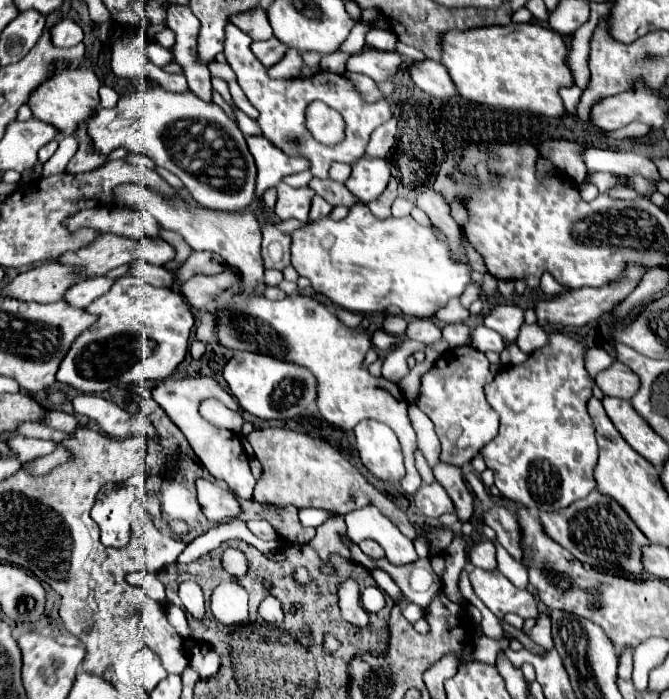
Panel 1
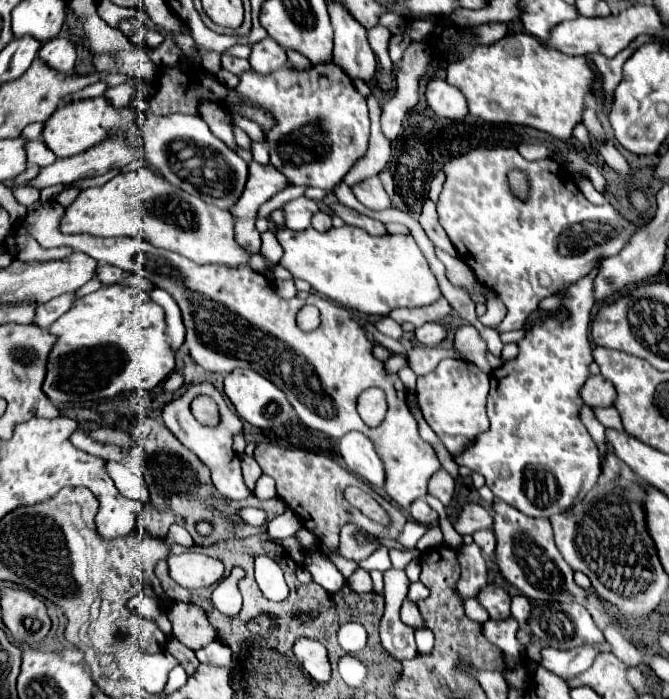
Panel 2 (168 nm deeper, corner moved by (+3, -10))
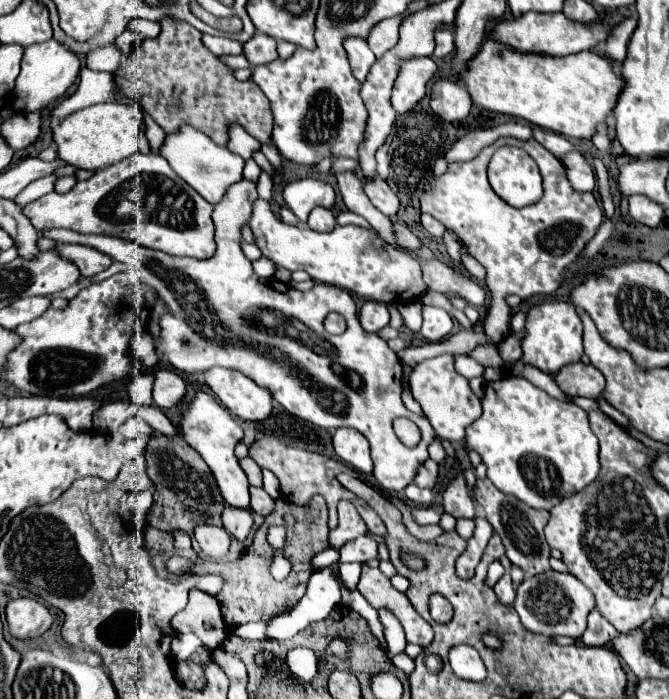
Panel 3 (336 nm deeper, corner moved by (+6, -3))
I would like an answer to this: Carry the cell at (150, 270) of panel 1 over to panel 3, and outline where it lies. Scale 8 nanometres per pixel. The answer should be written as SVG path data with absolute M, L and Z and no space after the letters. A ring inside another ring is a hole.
M56 244L54 248L64 260L72 262L80 268L82 276L94 276L102 270L106 270L112 264L112 258L102 254L96 248L82 246L82 244Z

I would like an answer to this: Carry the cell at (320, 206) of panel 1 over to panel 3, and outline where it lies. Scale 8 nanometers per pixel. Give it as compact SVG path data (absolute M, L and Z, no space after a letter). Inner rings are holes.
M314 208L314 210L310 212L306 224L308 224L308 228L312 228L312 230L316 230L316 232L330 232L330 230L334 230L336 220L334 220L334 216L332 216L330 210Z

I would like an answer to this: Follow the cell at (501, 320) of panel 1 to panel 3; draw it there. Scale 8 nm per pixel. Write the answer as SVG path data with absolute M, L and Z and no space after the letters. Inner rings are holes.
M498 138L494 144L486 146L474 160L468 162L454 162L448 166L448 170L442 176L436 176L430 184L428 190L422 192L420 196L420 210L432 214L436 220L440 220L446 228L452 228L458 238L468 246L470 254L486 268L486 286L490 290L490 304L488 304L488 316L482 320L484 334L488 336L492 346L500 346L510 333L511 308L505 302L508 294L518 294L518 296L532 296L532 294L552 294L560 286L562 272L568 264L572 264L578 254L582 252L584 244L596 234L598 226L602 224L602 210L592 194L576 194L572 188L568 188L568 178L564 176L564 166L560 160L550 154L542 144L538 144L534 138L528 140L518 140L518 138ZM504 144L514 144L524 148L538 164L540 174L544 178L544 196L526 208L512 208L496 192L492 192L488 180L486 180L486 166L490 156Z

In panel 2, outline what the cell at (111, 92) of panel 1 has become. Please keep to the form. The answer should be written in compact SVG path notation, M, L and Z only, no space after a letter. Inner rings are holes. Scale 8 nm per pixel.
M129 81L129 83L121 83L117 87L111 87L105 97L109 99L109 103L117 109L117 111L123 111L131 99L135 97L135 81Z

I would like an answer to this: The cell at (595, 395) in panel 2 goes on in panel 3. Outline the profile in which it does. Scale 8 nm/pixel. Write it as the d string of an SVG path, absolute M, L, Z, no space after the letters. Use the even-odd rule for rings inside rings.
M566 364L558 370L558 374L552 376L554 382L560 386L560 390L568 396L586 396L586 398L598 398L606 386L606 380L598 368L592 364Z

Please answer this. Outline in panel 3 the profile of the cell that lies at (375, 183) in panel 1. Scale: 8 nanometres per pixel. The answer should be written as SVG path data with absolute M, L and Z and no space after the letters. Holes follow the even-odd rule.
M376 178L376 180L370 180L370 182L364 182L364 192L366 196L370 198L370 202L388 218L396 216L398 208L400 208L400 200L398 196L390 190L390 186L382 180L382 178Z

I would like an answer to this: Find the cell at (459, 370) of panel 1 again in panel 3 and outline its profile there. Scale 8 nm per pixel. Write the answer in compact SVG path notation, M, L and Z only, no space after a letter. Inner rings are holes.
M440 354L416 364L410 374L410 390L414 400L422 406L434 432L448 442L462 442L466 428L482 414L482 402L468 386L468 380L454 370L452 354Z

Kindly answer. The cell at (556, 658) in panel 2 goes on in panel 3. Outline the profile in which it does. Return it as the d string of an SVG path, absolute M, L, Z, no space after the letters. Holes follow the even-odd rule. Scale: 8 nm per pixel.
M594 608L588 614L588 628L582 634L584 646L606 646L608 640L612 640L616 636L618 636L618 630Z

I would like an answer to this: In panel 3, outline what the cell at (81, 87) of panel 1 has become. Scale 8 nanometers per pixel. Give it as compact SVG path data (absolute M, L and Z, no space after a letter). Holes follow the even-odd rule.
M118 102L94 104L70 114L60 126L54 128L54 142L58 144L60 160L92 172L112 166L134 152L150 152L142 108Z

